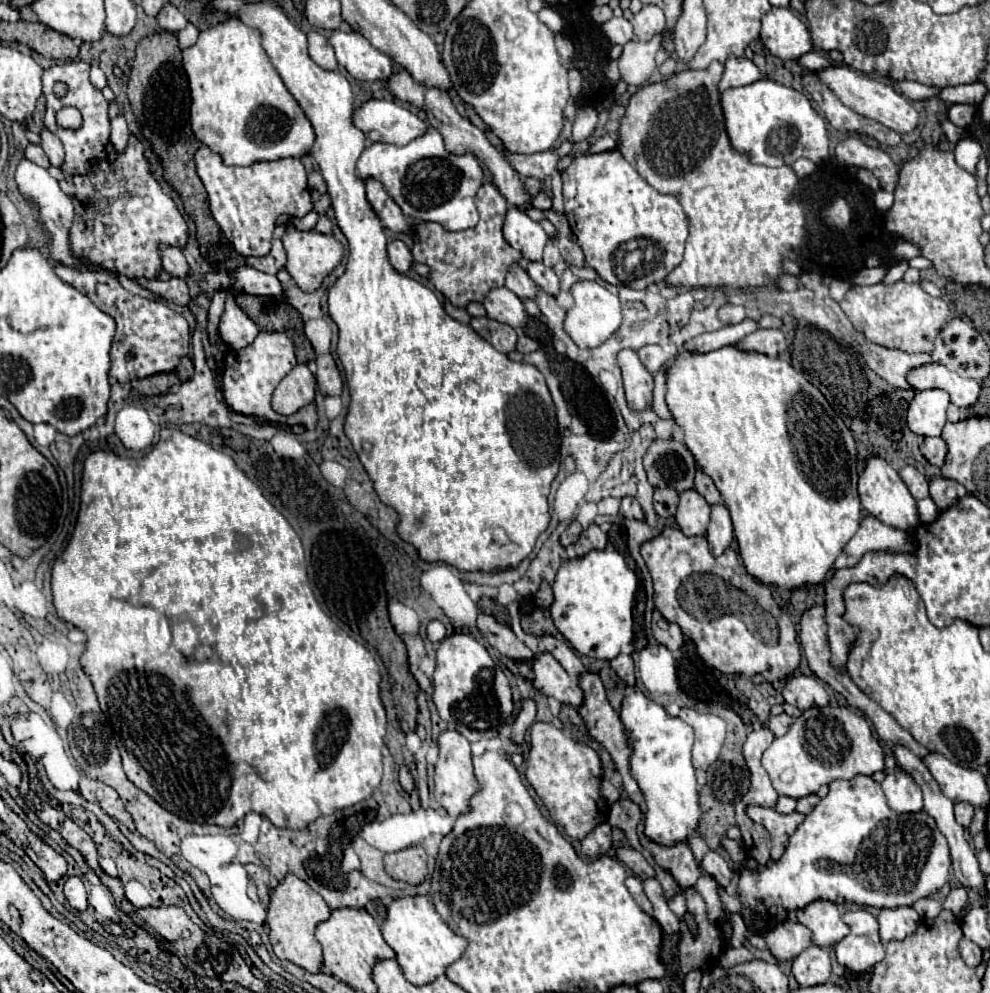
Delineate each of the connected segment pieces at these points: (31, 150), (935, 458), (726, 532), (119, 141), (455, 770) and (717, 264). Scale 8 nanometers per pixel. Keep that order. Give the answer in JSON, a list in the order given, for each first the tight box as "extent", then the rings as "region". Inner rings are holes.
[{"extent":[24,144,50,168],"region":[[[28,144],[28,148],[24,150],[24,154],[26,154],[26,158],[30,160],[30,162],[34,162],[34,164],[38,164],[38,166],[42,166],[42,168],[50,168],[50,162],[48,162],[48,156],[44,154],[44,150],[40,148],[40,146],[34,146],[34,144]]]},{"extent":[920,438,948,466],"region":[[[924,438],[924,444],[920,446],[920,452],[924,454],[924,458],[934,464],[934,466],[942,466],[946,456],[948,456],[948,448],[946,442],[942,438]]]},{"extent":[706,504,734,556],"region":[[[714,504],[712,506],[706,540],[708,540],[710,552],[714,556],[720,556],[732,544],[732,540],[734,540],[732,520],[730,520],[730,512],[728,512],[728,508],[724,504]]]},{"extent":[110,114,130,154],"region":[[[120,114],[118,118],[112,120],[112,130],[110,130],[110,142],[112,142],[112,146],[114,146],[114,150],[116,150],[118,154],[124,152],[124,148],[126,148],[126,144],[128,144],[128,138],[130,138],[130,132],[128,132],[128,128],[126,128],[126,120],[124,120],[124,116]]]},{"extent":[434,730,480,820],"region":[[[446,730],[440,734],[438,738],[438,746],[440,746],[440,756],[438,756],[438,762],[436,762],[436,770],[434,770],[434,784],[436,784],[436,790],[434,790],[434,796],[436,800],[446,808],[448,816],[452,820],[456,820],[460,814],[466,814],[470,812],[470,798],[480,792],[480,784],[474,776],[474,770],[472,770],[472,760],[470,760],[470,742],[454,732],[454,730]]]},{"extent":[618,62,806,288],"region":[[[712,62],[706,70],[682,70],[678,74],[672,74],[668,80],[660,82],[660,84],[652,84],[646,88],[640,88],[632,98],[630,104],[626,108],[626,114],[622,118],[620,124],[620,140],[622,144],[618,146],[618,150],[624,154],[624,158],[628,158],[628,162],[632,162],[636,166],[636,170],[640,170],[640,176],[656,190],[660,190],[662,194],[672,194],[680,200],[688,220],[690,220],[690,236],[686,240],[686,252],[684,252],[684,260],[666,276],[666,284],[668,286],[684,286],[684,288],[696,288],[696,286],[732,286],[732,288],[756,288],[756,286],[764,286],[764,284],[772,284],[774,278],[778,274],[782,274],[782,254],[798,248],[802,238],[806,236],[806,216],[804,210],[800,206],[800,202],[792,196],[798,178],[794,174],[794,170],[790,166],[780,166],[780,168],[770,168],[770,166],[762,166],[762,164],[750,164],[746,156],[736,154],[730,146],[728,134],[724,130],[724,118],[722,118],[722,110],[720,110],[720,94],[718,94],[718,82],[722,78],[724,66],[720,62]]]}]

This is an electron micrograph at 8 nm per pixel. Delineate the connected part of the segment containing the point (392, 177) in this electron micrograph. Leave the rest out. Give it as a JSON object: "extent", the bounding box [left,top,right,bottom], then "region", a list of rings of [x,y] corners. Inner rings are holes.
{"extent":[358,128,482,230],"region":[[[428,128],[422,136],[406,146],[376,142],[366,148],[358,160],[358,176],[382,182],[388,196],[400,206],[402,214],[414,220],[438,222],[446,230],[468,230],[476,226],[478,212],[474,206],[476,190],[482,184],[480,162],[472,154],[456,156],[444,148],[438,130]]]}

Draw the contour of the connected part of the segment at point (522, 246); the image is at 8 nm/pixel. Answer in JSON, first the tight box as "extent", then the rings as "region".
{"extent":[504,208,548,260],"region":[[[508,208],[504,218],[506,242],[520,250],[526,260],[542,260],[542,250],[548,244],[548,234],[538,222],[518,208]]]}

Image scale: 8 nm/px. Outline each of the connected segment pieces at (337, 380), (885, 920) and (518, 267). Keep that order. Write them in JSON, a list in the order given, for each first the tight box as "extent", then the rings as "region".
[{"extent":[314,352,342,396],"region":[[[328,352],[316,356],[316,374],[314,374],[314,378],[316,378],[316,384],[318,384],[318,388],[322,390],[324,396],[340,396],[342,378],[340,378],[340,372],[336,368],[334,358]]]},{"extent":[878,908,920,944],"region":[[[900,908],[900,910],[882,910],[878,916],[880,922],[880,940],[882,944],[888,942],[902,942],[904,938],[912,936],[920,924],[920,918],[914,908]]]},{"extent":[506,262,538,300],"region":[[[518,262],[512,264],[508,270],[506,288],[510,292],[514,292],[520,300],[534,300],[538,294],[538,286],[534,284],[534,280],[524,270],[524,264],[518,264]]]}]

